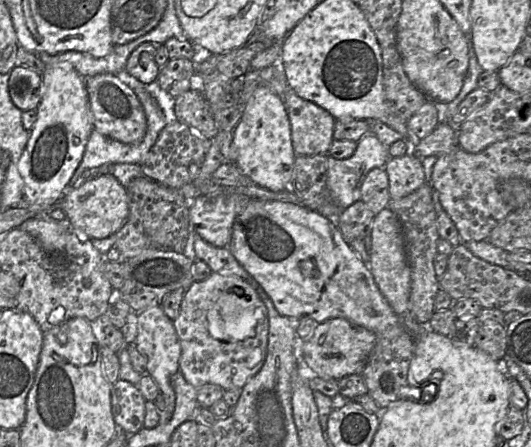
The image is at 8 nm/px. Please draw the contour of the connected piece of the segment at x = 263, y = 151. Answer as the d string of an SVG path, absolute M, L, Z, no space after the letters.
M259 86L247 101L243 115L232 131L234 164L248 180L273 192L290 189L296 154L291 127L283 100L268 86Z

